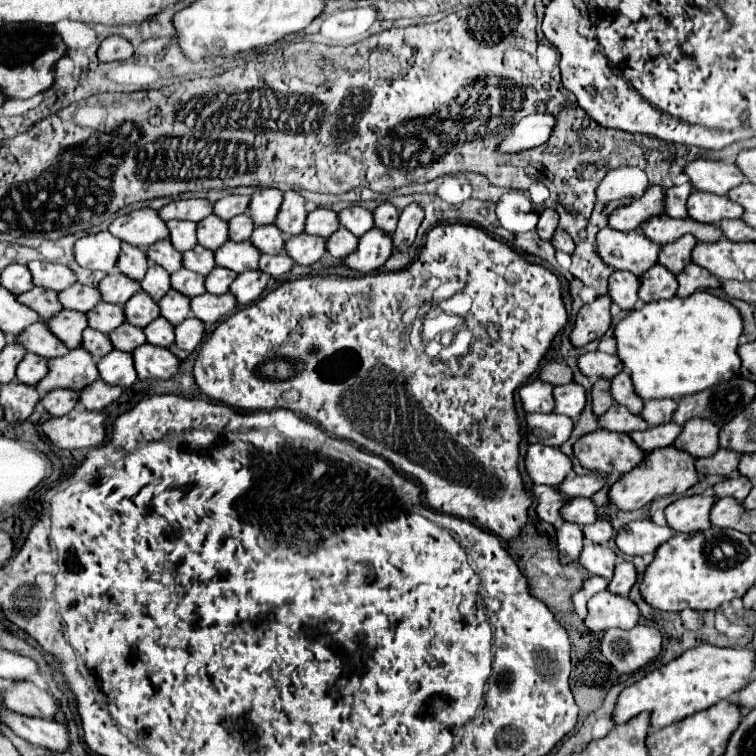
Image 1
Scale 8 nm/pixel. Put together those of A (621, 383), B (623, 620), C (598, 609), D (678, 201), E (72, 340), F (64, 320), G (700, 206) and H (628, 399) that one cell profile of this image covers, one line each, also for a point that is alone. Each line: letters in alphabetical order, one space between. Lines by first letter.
A H
B C
D
E F
G

